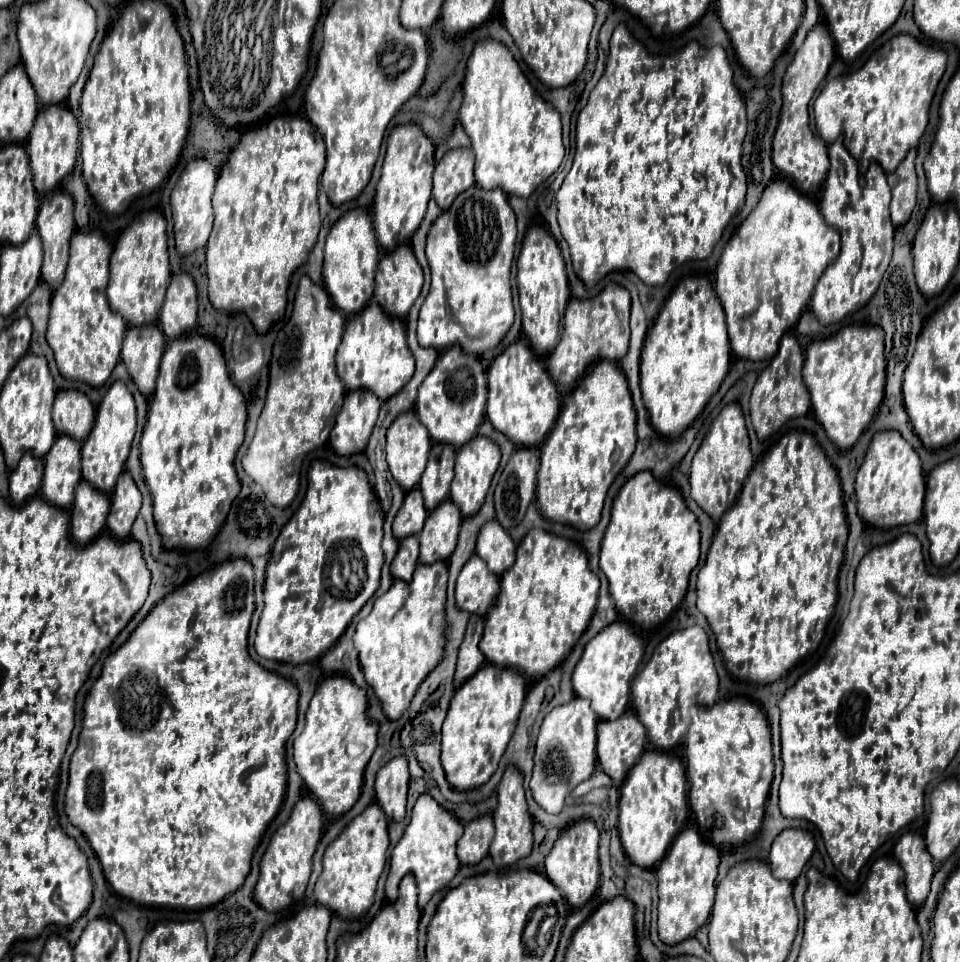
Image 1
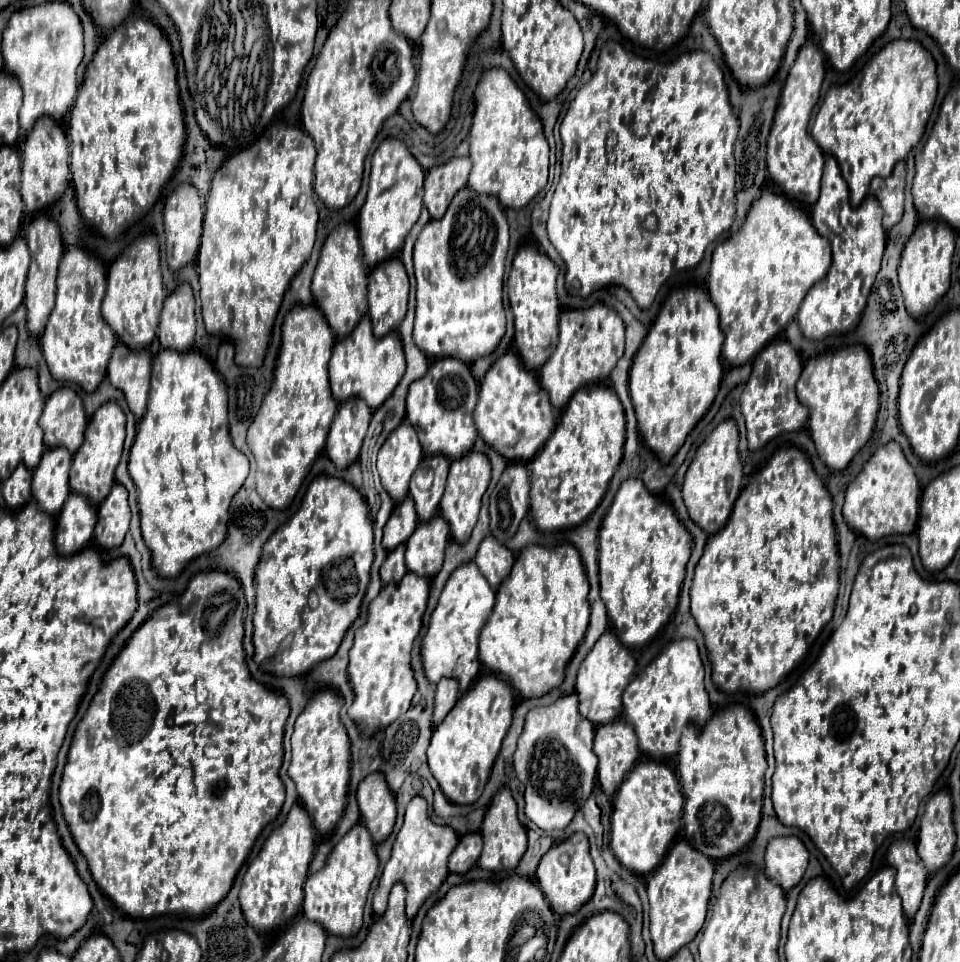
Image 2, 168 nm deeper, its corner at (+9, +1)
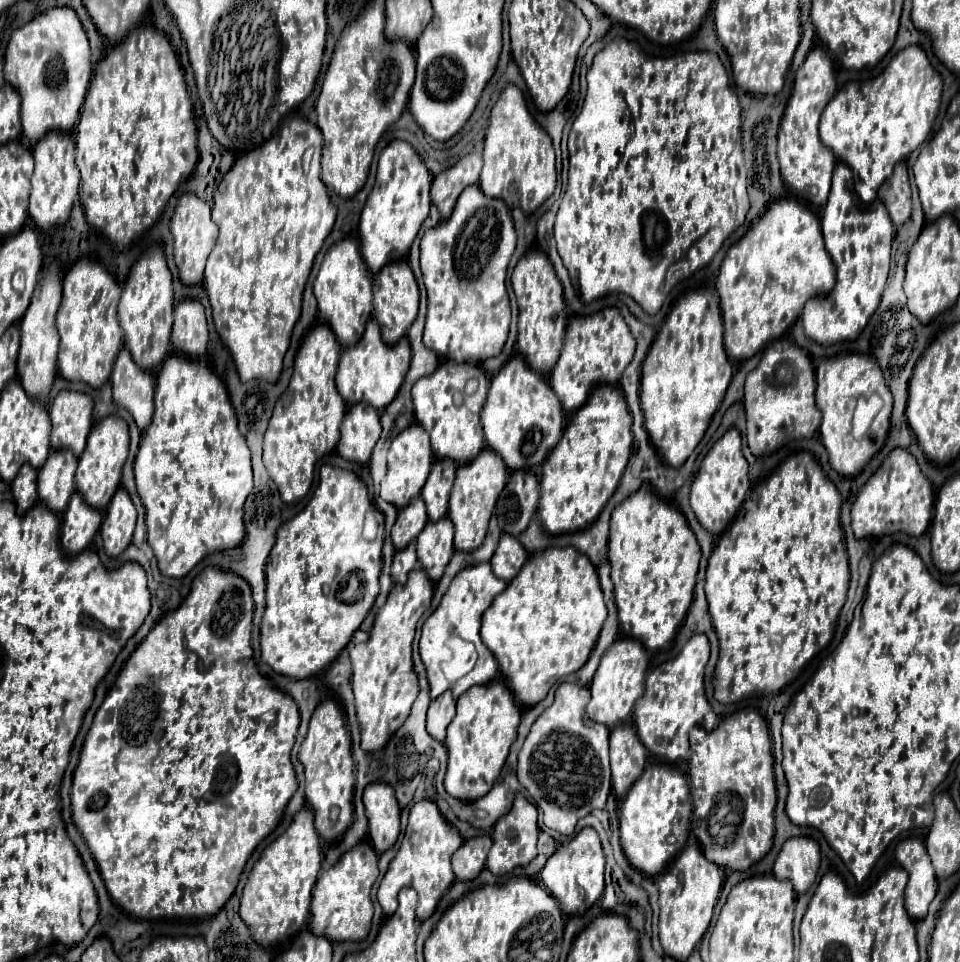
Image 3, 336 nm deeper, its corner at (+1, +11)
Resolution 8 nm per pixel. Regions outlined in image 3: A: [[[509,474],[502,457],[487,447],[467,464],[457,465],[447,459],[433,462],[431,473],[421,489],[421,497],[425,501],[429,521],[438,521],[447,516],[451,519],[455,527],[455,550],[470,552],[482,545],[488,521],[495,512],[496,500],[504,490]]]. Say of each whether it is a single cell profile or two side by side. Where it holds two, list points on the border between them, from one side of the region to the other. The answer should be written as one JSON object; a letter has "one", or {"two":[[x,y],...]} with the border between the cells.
{"A":{"two":[[458,465],[448,497],[447,515]]}}

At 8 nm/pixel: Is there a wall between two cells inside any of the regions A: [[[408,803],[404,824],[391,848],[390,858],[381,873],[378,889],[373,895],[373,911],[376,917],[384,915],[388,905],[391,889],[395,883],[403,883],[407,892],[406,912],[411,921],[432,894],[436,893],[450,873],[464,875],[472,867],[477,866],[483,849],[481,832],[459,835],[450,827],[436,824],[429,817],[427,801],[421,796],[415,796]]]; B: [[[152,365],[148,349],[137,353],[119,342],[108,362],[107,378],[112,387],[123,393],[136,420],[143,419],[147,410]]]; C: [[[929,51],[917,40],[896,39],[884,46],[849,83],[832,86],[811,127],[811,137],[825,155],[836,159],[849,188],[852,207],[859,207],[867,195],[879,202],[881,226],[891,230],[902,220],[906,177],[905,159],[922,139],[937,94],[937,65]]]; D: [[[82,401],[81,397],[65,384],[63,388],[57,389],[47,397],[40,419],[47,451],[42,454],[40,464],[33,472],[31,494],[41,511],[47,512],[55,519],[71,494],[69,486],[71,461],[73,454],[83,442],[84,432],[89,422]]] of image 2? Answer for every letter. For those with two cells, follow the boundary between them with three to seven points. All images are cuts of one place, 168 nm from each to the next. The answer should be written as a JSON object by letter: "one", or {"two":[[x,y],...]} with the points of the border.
{"A":{"two":[[459,837],[447,858],[446,868],[448,872]]},"B":"one","C":{"two":[[904,161],[900,160],[889,175],[877,176],[870,183],[868,194]]},"D":{"two":[[47,448],[63,446],[72,454]]}}

